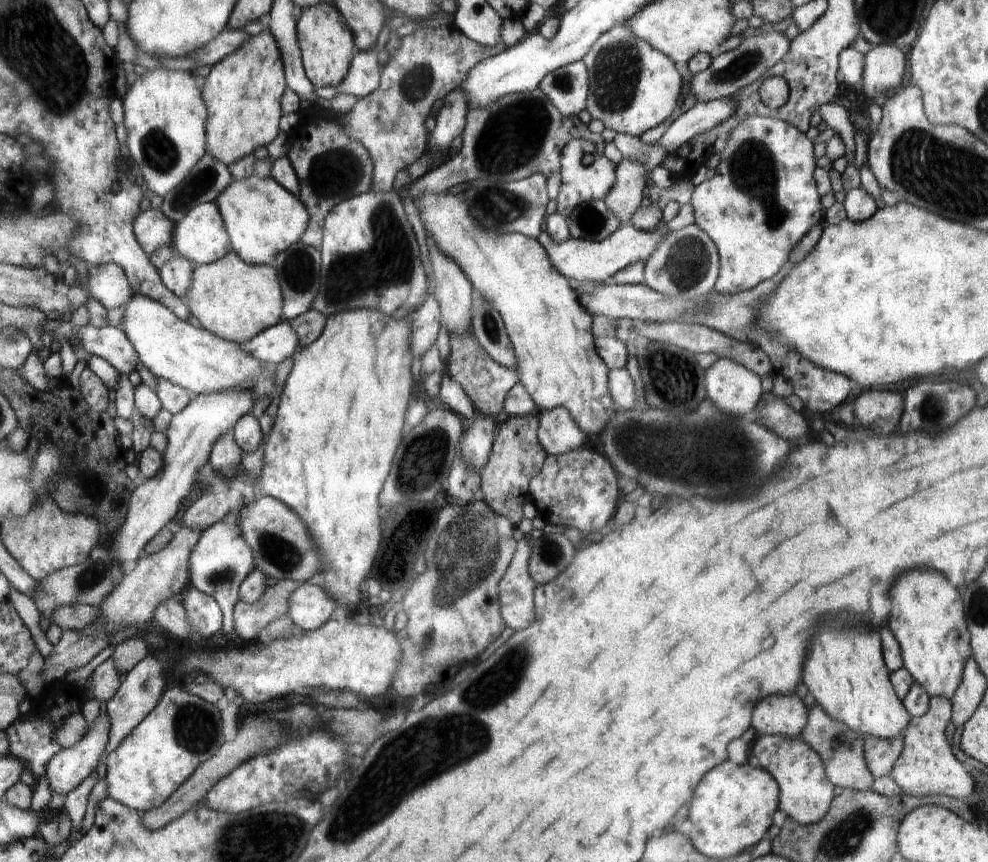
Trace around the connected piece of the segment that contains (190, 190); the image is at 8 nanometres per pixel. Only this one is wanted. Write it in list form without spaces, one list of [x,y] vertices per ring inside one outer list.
[[[207,152],[187,177],[163,198],[160,209],[171,221],[181,221],[196,205],[215,201],[233,181],[225,164]]]

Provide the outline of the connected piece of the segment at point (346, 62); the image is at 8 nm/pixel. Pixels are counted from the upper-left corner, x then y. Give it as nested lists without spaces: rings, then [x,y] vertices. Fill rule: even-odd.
[[[320,3],[303,9],[297,21],[297,34],[301,48],[301,58],[307,77],[317,88],[330,85],[337,87],[350,68],[350,60],[354,56],[352,33],[343,14],[332,3]]]

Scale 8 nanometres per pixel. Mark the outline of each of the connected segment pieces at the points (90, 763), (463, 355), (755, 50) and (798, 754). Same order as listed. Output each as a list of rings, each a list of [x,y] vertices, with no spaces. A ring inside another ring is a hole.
[[[102,712],[94,723],[79,743],[65,747],[52,757],[45,774],[52,794],[66,797],[94,772],[102,760],[109,739],[109,718]]]
[[[468,326],[468,330],[459,335],[450,335],[447,370],[449,376],[462,386],[462,390],[470,398],[476,412],[490,418],[503,410],[503,402],[506,400],[506,396],[519,381],[517,370],[498,364],[480,346],[472,326]]]
[[[772,32],[759,36],[746,37],[738,48],[720,53],[712,57],[712,64],[705,71],[693,75],[691,91],[700,103],[707,103],[722,99],[745,89],[755,80],[764,78],[769,70],[779,60],[786,56],[789,49],[789,40],[786,34]]]
[[[760,735],[757,737],[753,754],[758,764],[766,769],[779,783],[780,810],[783,818],[790,817],[803,825],[822,820],[830,812],[834,788],[827,777],[826,764],[820,755],[803,738]]]

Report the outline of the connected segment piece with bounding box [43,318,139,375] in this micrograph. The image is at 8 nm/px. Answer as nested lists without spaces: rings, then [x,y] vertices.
[[[45,318],[43,330],[53,333],[53,338],[58,341],[77,339],[77,344],[89,355],[104,357],[119,373],[128,375],[136,368],[138,352],[125,332],[118,327],[98,328],[92,324],[77,327],[70,320]]]

